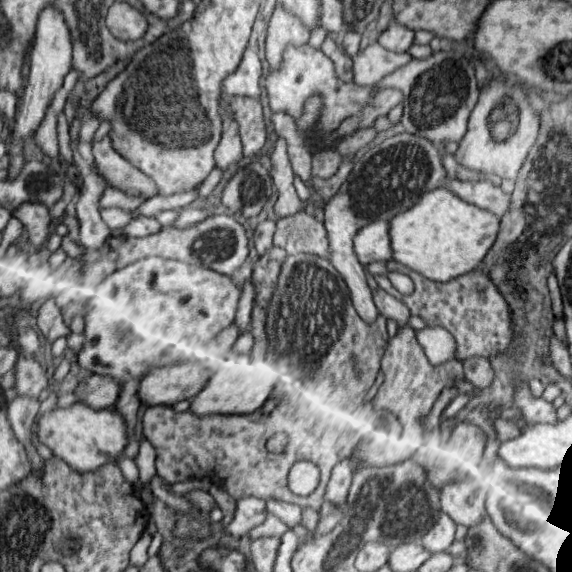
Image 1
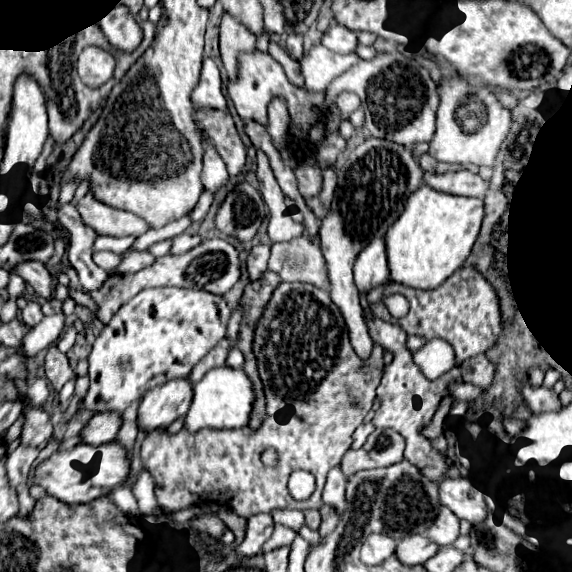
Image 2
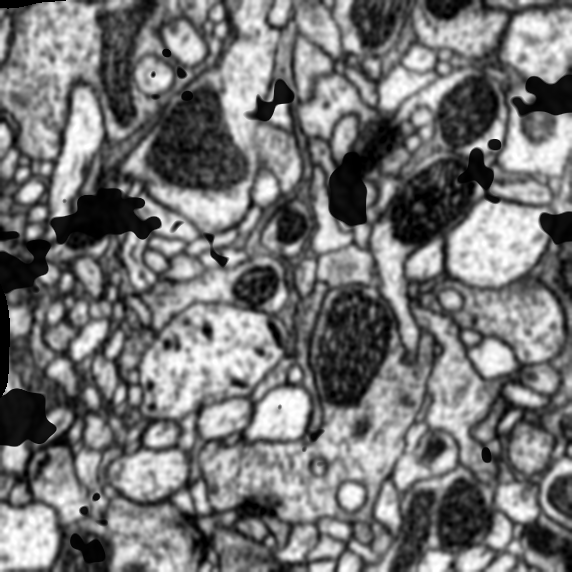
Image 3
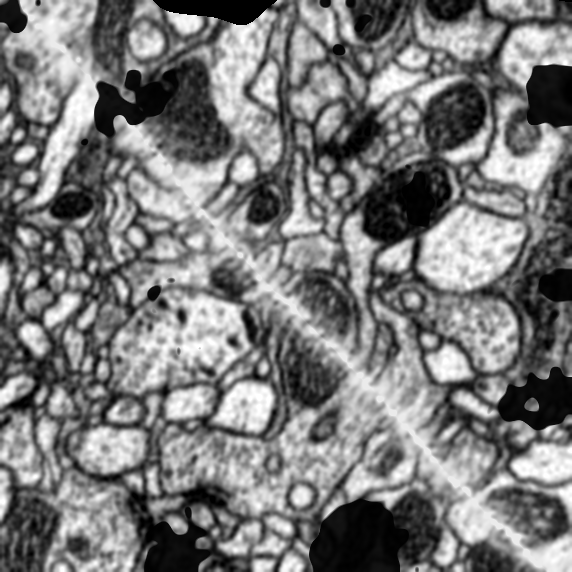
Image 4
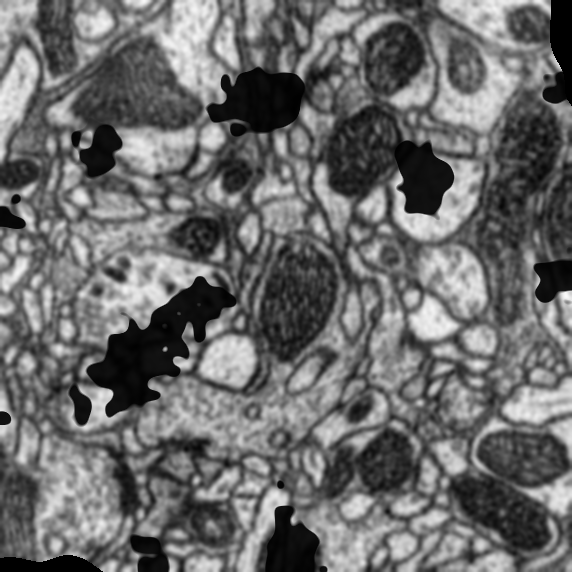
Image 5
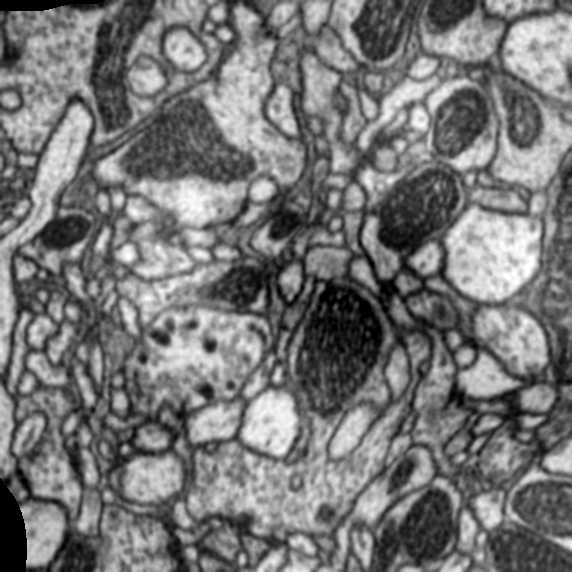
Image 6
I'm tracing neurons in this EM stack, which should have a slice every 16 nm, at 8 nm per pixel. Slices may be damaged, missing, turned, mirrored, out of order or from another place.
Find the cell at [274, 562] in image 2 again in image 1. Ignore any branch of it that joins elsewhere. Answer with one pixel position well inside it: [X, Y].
[265, 550]

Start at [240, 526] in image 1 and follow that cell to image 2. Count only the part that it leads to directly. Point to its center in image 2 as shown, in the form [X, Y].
[261, 528]

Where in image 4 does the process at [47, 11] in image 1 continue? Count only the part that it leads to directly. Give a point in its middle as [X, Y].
[89, 101]

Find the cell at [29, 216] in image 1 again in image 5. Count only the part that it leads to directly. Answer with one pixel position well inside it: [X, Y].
[27, 215]

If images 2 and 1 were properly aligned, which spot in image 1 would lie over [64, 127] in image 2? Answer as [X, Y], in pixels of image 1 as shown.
[88, 68]

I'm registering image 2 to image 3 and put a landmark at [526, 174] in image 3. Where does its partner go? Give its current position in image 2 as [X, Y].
[458, 165]

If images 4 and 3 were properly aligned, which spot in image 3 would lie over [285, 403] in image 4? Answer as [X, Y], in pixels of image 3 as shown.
[321, 405]

